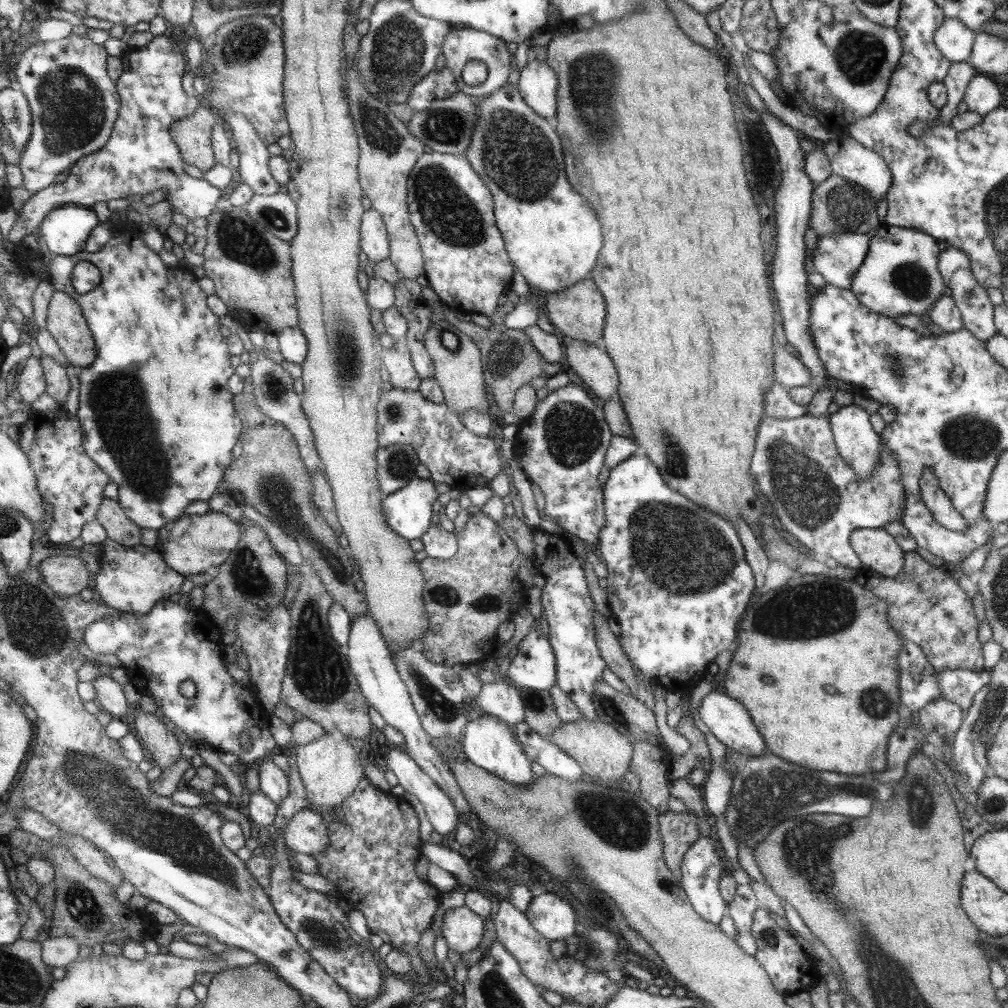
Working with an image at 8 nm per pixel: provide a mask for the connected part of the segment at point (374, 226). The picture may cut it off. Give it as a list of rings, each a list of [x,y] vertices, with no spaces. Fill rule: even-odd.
[[[369,206],[362,220],[363,252],[370,261],[378,263],[389,259],[387,228],[380,212]]]

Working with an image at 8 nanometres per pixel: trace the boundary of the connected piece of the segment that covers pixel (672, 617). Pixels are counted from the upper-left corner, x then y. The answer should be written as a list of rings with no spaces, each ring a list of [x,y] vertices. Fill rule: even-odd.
[[[639,452],[627,458],[624,462],[620,462],[618,466],[614,466],[607,472],[604,488],[606,489],[604,504],[607,508],[608,524],[603,528],[603,534],[600,534],[600,542],[596,546],[600,550],[599,557],[604,558],[604,562],[606,562],[608,588],[605,591],[608,593],[612,617],[617,620],[618,625],[622,628],[620,645],[622,645],[630,663],[639,669],[644,677],[648,677],[653,683],[662,685],[667,691],[686,694],[686,690],[694,688],[702,680],[702,676],[706,672],[706,666],[710,662],[714,662],[714,658],[722,650],[729,650],[730,646],[734,644],[736,624],[738,624],[742,612],[745,612],[749,607],[750,596],[753,596],[754,593],[754,569],[748,564],[746,554],[744,554],[746,550],[742,548],[742,544],[738,540],[738,534],[736,534],[738,530],[735,528],[734,522],[716,515],[715,512],[707,508],[700,508],[698,504],[690,502],[683,493],[672,490],[667,481],[663,479],[663,473],[646,454]]]

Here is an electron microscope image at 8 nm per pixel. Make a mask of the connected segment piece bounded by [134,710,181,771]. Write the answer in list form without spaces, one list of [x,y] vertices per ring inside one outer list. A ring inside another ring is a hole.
[[[141,710],[134,720],[134,726],[137,738],[149,752],[148,759],[155,764],[157,771],[179,762],[181,742],[178,742],[174,734],[168,732],[168,728],[156,718],[154,713]]]

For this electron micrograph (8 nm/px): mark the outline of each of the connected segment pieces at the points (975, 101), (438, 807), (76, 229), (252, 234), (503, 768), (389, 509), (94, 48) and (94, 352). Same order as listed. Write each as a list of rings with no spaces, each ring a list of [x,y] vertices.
[[[976,74],[970,81],[962,100],[964,106],[982,116],[990,114],[1002,104],[1002,92],[998,90],[994,78],[986,78],[984,74]]]
[[[391,751],[387,755],[387,762],[388,768],[397,776],[399,785],[420,800],[437,834],[444,836],[459,826],[460,812],[455,804],[407,751]]]
[[[68,205],[52,211],[41,226],[52,255],[74,257],[87,251],[93,230],[101,225],[98,212],[84,205]]]
[[[230,206],[228,212],[216,209],[207,218],[206,248],[204,250],[204,272],[215,284],[216,296],[226,304],[237,322],[244,327],[261,326],[272,328],[276,333],[283,328],[299,326],[298,295],[295,292],[294,262],[291,260],[289,241],[276,238],[248,216],[246,208]]]
[[[483,714],[469,722],[463,733],[462,757],[471,760],[476,766],[506,780],[508,784],[526,786],[534,782],[532,776],[532,762],[522,752],[520,744],[512,738],[512,732],[508,729],[507,721],[500,720],[498,716]]]
[[[420,477],[410,480],[404,488],[384,497],[384,509],[388,524],[404,540],[418,540],[430,528],[432,504],[436,490],[430,479]]]
[[[72,33],[59,41],[39,41],[28,45],[24,54],[14,60],[14,77],[20,82],[29,98],[34,116],[34,134],[22,156],[24,186],[36,195],[56,184],[56,178],[66,170],[72,170],[81,159],[102,151],[115,133],[117,121],[123,109],[123,98],[118,92],[118,83],[108,72],[110,54],[104,45],[96,43],[88,34]]]
[[[56,290],[49,304],[48,329],[60,344],[63,358],[74,367],[90,368],[99,358],[99,347],[91,324],[85,315],[82,305],[67,292]]]

